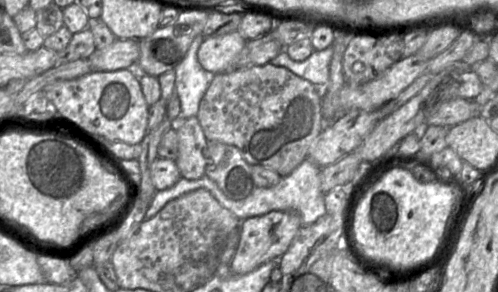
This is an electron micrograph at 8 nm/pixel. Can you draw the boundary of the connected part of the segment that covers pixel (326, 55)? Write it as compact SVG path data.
M329 46L321 51L314 50L304 61L292 60L285 50L282 50L270 62L274 66L284 67L295 75L309 81L318 89L326 88L329 80L329 65L333 54L333 47Z

